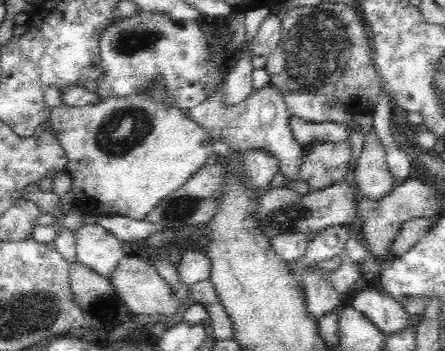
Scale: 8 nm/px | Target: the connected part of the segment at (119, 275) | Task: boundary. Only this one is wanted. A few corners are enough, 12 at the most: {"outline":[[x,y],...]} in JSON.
{"outline":[[124,255],[108,281],[136,315],[172,315],[170,295],[152,261]]}

